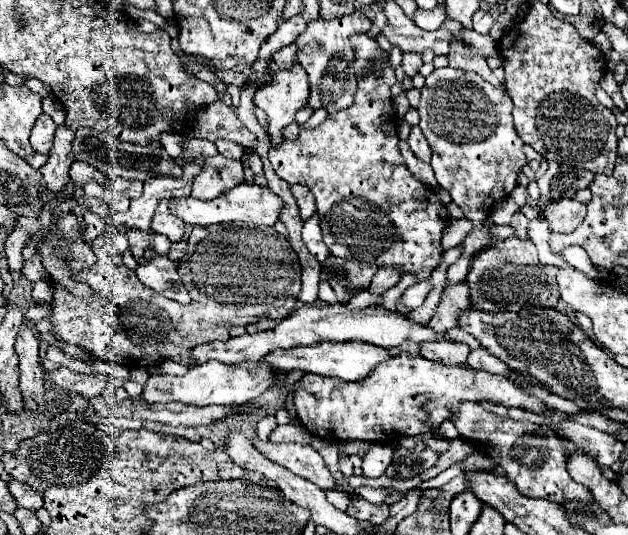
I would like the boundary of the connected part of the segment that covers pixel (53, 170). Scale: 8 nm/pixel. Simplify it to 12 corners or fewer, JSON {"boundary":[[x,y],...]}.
{"boundary":[[56,128],[48,162],[40,168],[52,192],[70,182],[74,130]]}

